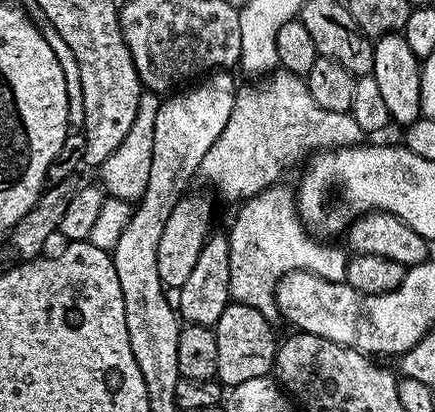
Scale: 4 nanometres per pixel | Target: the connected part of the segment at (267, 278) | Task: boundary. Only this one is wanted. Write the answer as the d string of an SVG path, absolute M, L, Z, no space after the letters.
M264 187L263 191L242 201L229 233L231 300L261 310L269 321L279 316L279 307L275 304L275 285L281 277L288 272L308 272L341 284L346 281L349 263L348 253L342 247L330 248L327 245L330 243L320 242L307 231L299 219L296 193L292 189L290 192L287 188L279 187Z

